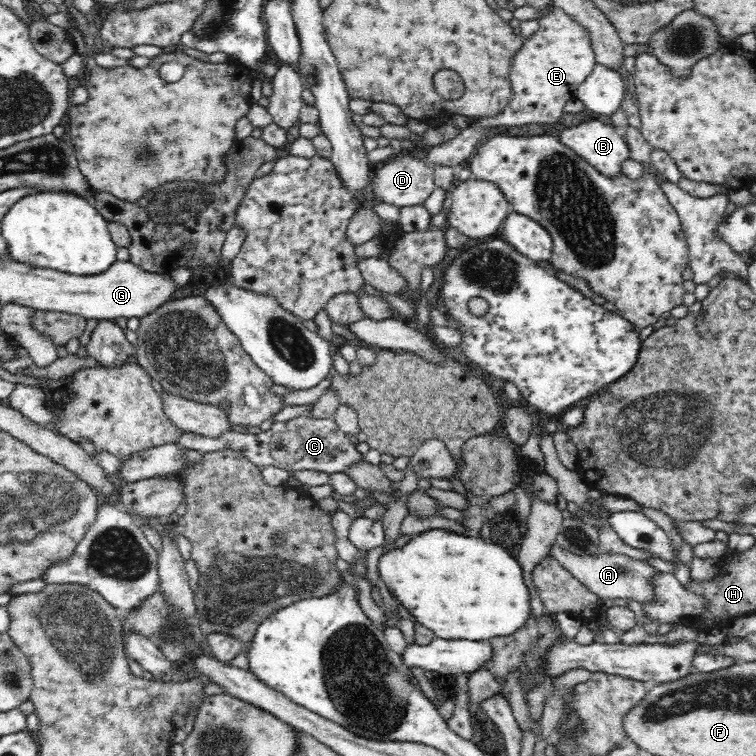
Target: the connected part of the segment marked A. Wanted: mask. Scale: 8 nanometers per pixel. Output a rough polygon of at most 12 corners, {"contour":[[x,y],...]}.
{"contour":[[625,554],[550,556],[599,598],[655,599],[660,572]]}

